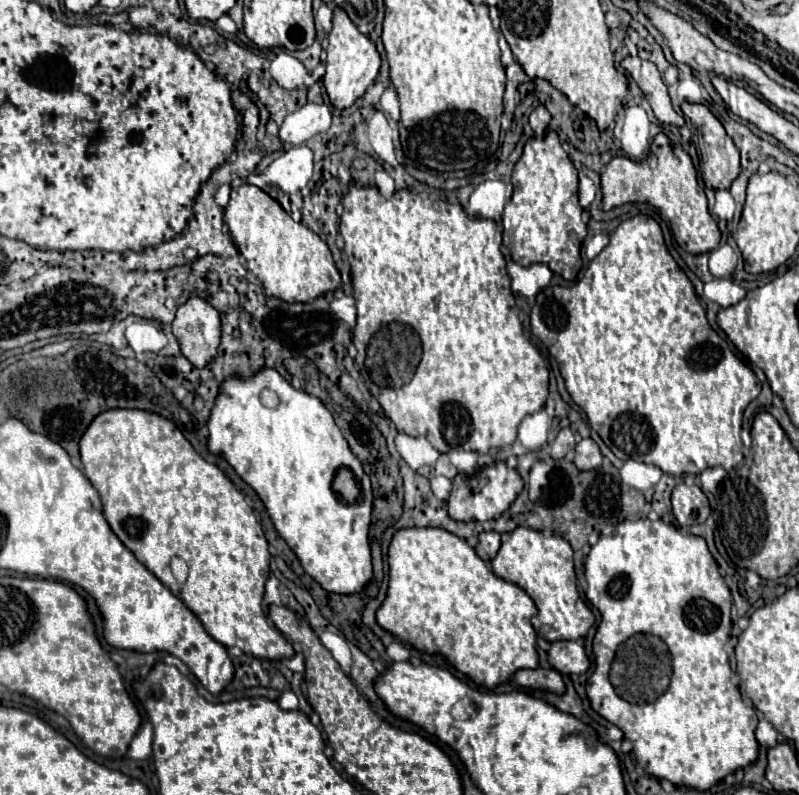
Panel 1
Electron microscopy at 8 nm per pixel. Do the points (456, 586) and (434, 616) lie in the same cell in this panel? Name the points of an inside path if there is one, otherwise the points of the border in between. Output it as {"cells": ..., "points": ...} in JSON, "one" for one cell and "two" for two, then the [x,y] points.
{"cells":"one","points":[[432,614]]}

